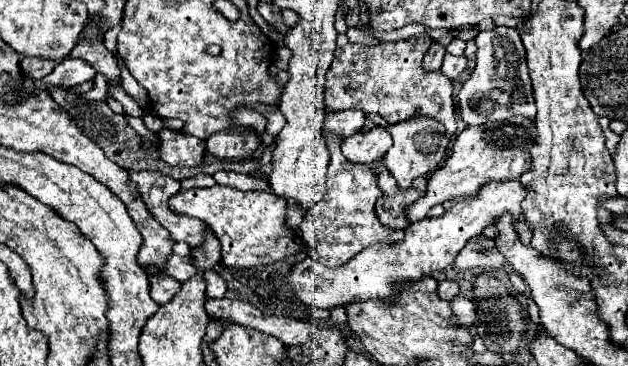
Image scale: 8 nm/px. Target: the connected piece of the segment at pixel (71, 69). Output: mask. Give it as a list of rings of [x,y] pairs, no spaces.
[[[67,58],[61,64],[57,64],[51,74],[37,80],[37,86],[47,88],[49,84],[57,84],[57,86],[71,88],[71,86],[79,86],[93,78],[95,78],[95,72],[93,72],[93,68],[89,68],[89,64],[85,64],[85,60]]]

